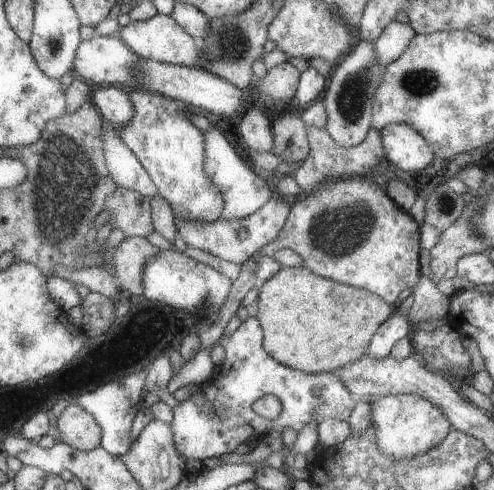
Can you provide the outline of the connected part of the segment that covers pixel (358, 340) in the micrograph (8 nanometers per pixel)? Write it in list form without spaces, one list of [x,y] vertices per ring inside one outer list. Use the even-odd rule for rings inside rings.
[[[281,267],[281,270],[259,284],[257,314],[264,332],[264,348],[285,366],[306,373],[333,373],[359,360],[368,350],[372,336],[391,318],[393,308],[375,293],[317,275],[307,267]]]

